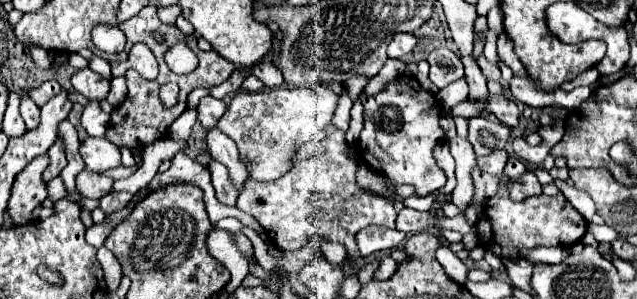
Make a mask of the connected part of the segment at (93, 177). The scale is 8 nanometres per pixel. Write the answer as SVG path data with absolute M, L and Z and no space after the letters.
M83 169L75 177L75 183L77 183L77 191L83 197L89 197L89 199L101 199L113 187L113 179L109 179L105 175L99 175L99 173L93 173L89 169Z

